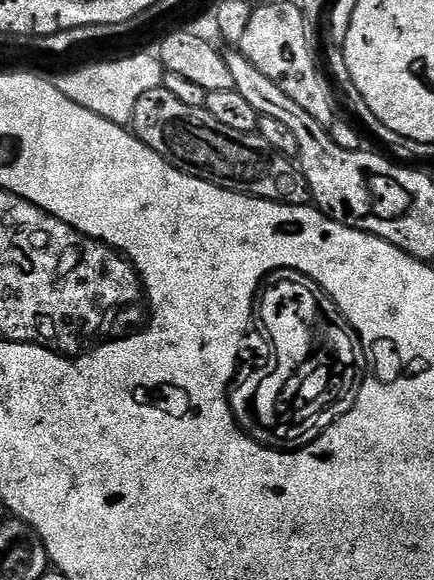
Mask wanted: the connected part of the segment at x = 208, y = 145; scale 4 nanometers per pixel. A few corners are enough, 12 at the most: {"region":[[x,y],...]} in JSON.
{"region":[[167,90],[132,133],[188,176],[304,206],[301,169],[257,132],[224,128]]}

